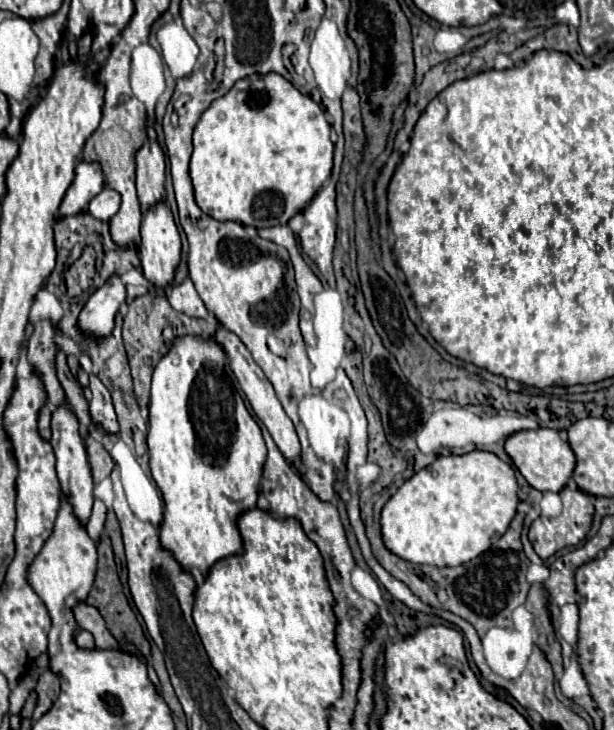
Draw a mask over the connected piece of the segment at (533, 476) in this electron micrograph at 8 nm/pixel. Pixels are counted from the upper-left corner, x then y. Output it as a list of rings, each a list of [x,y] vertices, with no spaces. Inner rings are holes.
[[[540,427],[536,431],[518,431],[508,437],[506,441],[506,453],[510,455],[512,463],[518,467],[522,477],[538,491],[552,491],[560,493],[562,487],[566,487],[568,479],[574,473],[576,467],[576,457],[574,451],[570,449],[568,441],[560,437],[556,429],[546,429]]]

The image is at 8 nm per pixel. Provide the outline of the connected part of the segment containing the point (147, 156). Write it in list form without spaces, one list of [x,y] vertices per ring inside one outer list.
[[[146,137],[136,151],[136,187],[140,207],[146,209],[164,197],[164,151],[158,139]]]

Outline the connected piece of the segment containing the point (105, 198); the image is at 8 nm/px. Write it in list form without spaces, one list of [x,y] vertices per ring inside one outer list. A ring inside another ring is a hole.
[[[104,187],[90,203],[88,203],[88,213],[94,215],[100,221],[110,221],[120,209],[120,193]]]

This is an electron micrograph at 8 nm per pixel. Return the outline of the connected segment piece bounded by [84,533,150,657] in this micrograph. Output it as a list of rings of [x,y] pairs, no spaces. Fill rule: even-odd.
[[[102,533],[102,535],[100,535],[100,541],[98,541],[98,573],[96,573],[96,581],[94,581],[94,591],[88,593],[88,597],[86,597],[84,603],[92,605],[92,607],[96,607],[96,609],[100,611],[100,615],[102,615],[104,621],[106,621],[108,631],[114,635],[116,641],[132,643],[132,645],[136,645],[136,649],[138,649],[144,657],[150,655],[150,647],[148,647],[148,641],[146,641],[144,635],[142,635],[142,627],[140,627],[140,623],[136,621],[136,615],[132,613],[126,595],[122,593],[122,583],[120,583],[118,573],[116,573],[116,563],[114,563],[112,545],[110,545],[110,539],[108,539],[106,533]]]

